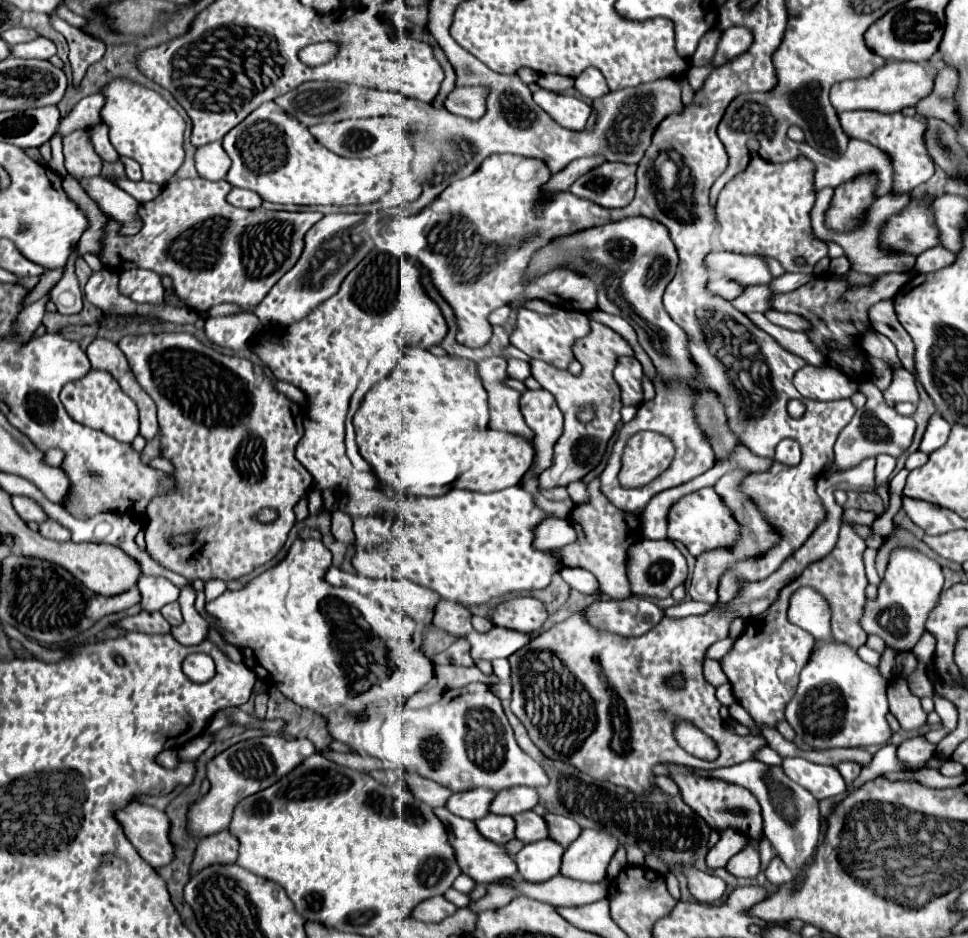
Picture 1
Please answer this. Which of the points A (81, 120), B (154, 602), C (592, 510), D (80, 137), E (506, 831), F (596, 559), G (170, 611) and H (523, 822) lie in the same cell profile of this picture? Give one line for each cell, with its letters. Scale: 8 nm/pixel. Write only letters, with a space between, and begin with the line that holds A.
A
B
C F
D
E
G
H

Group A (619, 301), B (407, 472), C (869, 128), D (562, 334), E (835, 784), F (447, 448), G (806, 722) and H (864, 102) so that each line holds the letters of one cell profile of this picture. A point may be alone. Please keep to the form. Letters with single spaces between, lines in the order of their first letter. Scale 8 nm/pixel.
A
B F
C
D
E
G
H

